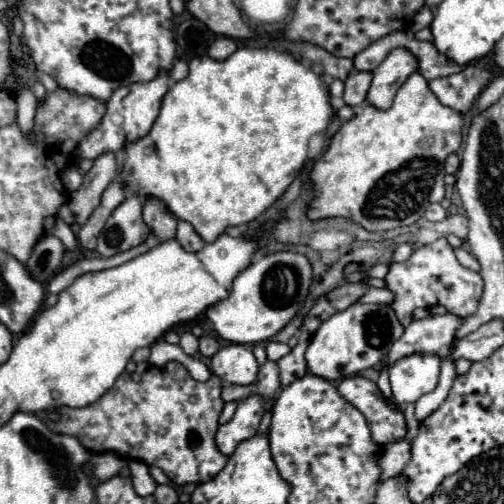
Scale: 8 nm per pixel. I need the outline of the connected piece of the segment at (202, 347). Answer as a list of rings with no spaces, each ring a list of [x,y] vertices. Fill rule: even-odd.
[[[203,336],[199,338],[199,352],[203,356],[213,356],[219,350],[219,342],[213,336]]]

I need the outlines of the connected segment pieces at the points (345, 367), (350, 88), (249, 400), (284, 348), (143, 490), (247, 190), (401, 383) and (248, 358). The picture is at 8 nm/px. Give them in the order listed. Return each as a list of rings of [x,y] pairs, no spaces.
[[[361,304],[335,312],[329,320],[325,320],[319,330],[313,334],[313,340],[307,348],[307,366],[309,372],[321,376],[325,380],[341,380],[361,370],[373,368],[389,356],[389,346],[403,336],[403,324],[397,320],[393,308],[389,304]]]
[[[355,70],[347,76],[345,94],[343,94],[343,100],[347,106],[355,108],[365,102],[369,86],[371,86],[371,78],[373,78],[371,72],[355,72]]]
[[[251,394],[251,396],[243,398],[243,400],[239,400],[235,416],[227,424],[219,426],[219,430],[217,430],[215,440],[217,440],[219,450],[223,454],[231,456],[239,442],[255,436],[263,412],[265,410],[263,410],[263,398],[261,396]]]
[[[267,342],[267,358],[269,360],[279,360],[279,358],[283,358],[285,354],[289,354],[289,346],[287,344],[283,344],[283,342]]]
[[[139,462],[139,478],[135,478],[135,492],[139,496],[149,496],[155,492],[155,488],[157,488],[157,482],[149,474],[149,466]]]
[[[243,46],[235,50],[227,60],[211,60],[209,56],[197,56],[189,62],[189,76],[185,80],[177,82],[165,94],[161,112],[159,112],[151,132],[147,136],[143,136],[141,140],[125,146],[127,156],[123,160],[123,166],[119,168],[119,176],[121,176],[121,180],[125,180],[125,184],[133,192],[137,192],[141,196],[155,196],[155,198],[163,200],[177,218],[191,222],[195,226],[197,234],[205,242],[213,242],[217,236],[221,236],[225,232],[227,226],[241,226],[241,224],[249,224],[255,218],[259,218],[287,190],[287,186],[295,180],[299,170],[305,166],[309,138],[313,134],[325,132],[329,122],[335,116],[337,116],[337,110],[331,106],[327,82],[319,74],[315,74],[309,66],[299,62],[291,52],[285,52],[285,50],[281,52],[281,50],[270,47]]]
[[[411,354],[389,368],[393,400],[397,404],[417,402],[423,394],[435,390],[441,358],[437,354]]]
[[[243,344],[223,346],[211,360],[211,372],[227,384],[251,384],[255,382],[259,364],[253,350]]]

